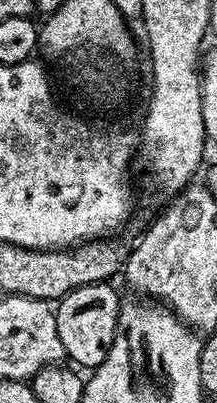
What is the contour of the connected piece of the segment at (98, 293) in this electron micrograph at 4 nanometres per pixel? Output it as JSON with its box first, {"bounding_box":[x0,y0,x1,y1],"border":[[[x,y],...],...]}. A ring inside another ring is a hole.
{"bounding_box":[54,284,121,371],"border":[[[114,284],[86,285],[69,291],[58,298],[54,306],[57,335],[61,335],[64,354],[76,366],[84,365],[87,371],[93,371],[109,355],[109,347],[113,347],[113,335],[117,331],[119,306],[121,297],[115,294]]]}

